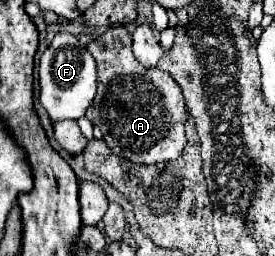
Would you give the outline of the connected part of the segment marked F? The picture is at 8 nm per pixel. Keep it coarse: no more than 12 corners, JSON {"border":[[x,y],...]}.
{"border":[[69,32],[39,60],[39,102],[53,122],[85,116],[95,60]]}

